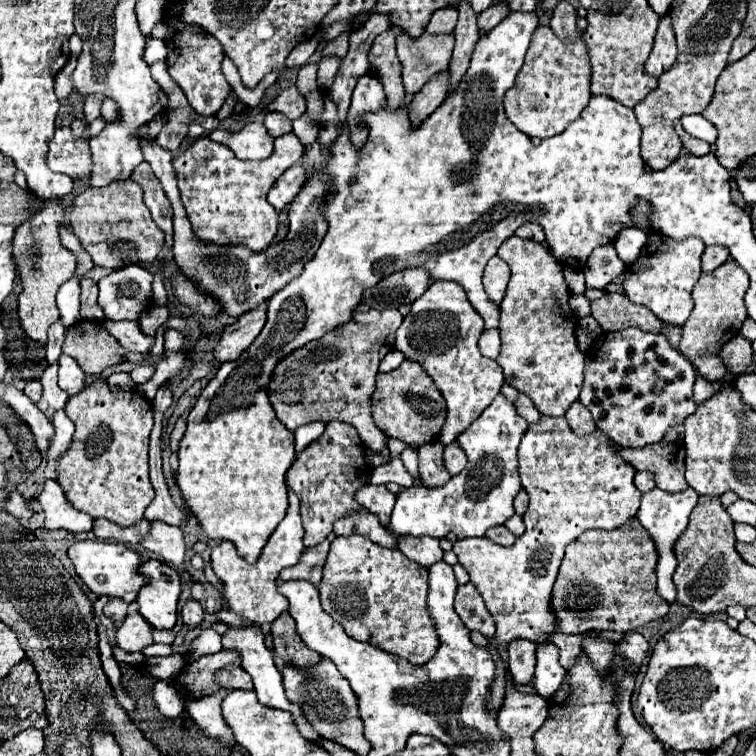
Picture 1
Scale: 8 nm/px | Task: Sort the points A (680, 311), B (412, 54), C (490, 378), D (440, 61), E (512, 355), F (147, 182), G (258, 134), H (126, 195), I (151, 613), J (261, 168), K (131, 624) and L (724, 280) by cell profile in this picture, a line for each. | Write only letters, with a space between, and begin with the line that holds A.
A
B D
C
E
F
G
H
I
J
K
L

